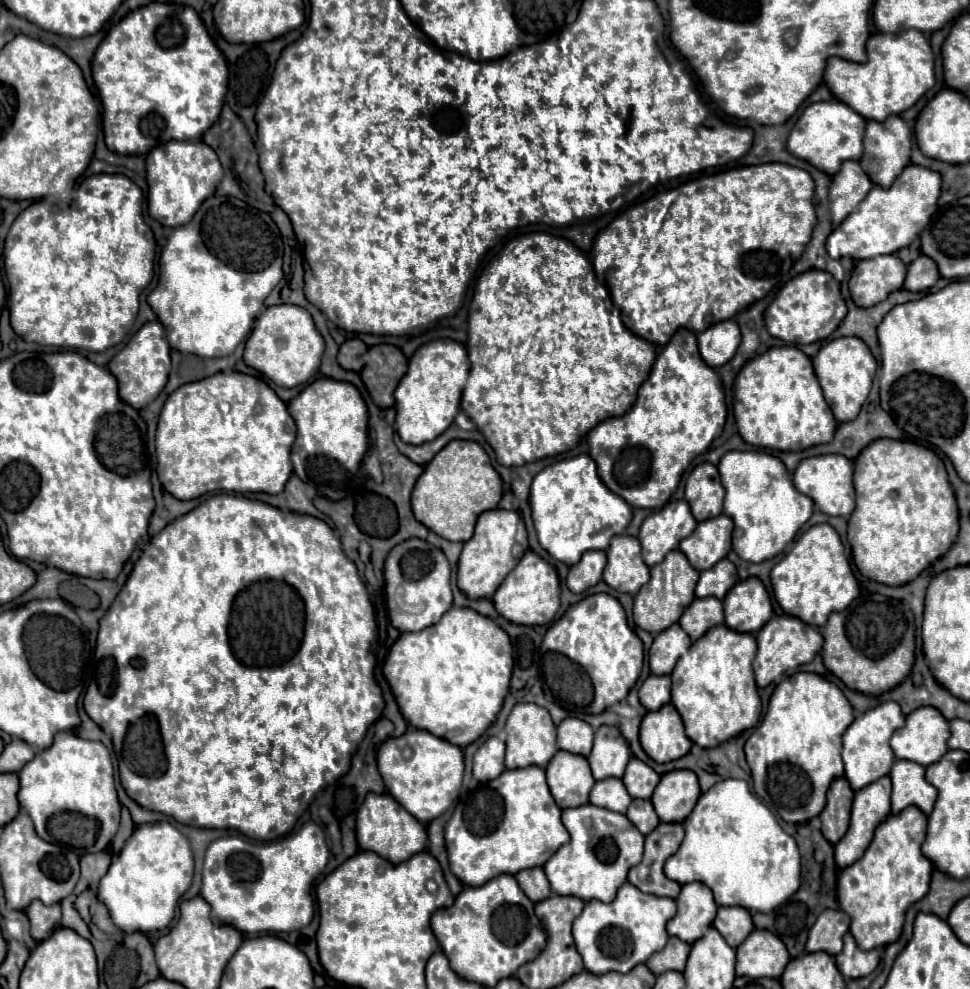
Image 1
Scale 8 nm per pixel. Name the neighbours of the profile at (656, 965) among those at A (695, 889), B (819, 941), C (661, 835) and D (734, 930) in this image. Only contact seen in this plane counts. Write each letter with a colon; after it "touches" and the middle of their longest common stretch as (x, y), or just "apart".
A: touches (680, 939)
B: apart
C: apart
D: apart

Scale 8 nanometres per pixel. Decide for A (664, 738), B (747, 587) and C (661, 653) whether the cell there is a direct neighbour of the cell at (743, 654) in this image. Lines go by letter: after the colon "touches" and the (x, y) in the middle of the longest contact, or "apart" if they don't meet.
A: touches (682, 722)
B: touches (738, 631)
C: touches (679, 658)

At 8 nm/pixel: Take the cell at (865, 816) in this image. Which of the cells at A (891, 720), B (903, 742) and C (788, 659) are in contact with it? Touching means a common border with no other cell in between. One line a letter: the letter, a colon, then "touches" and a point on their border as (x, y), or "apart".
A: touches (872, 783)
B: apart
C: apart

